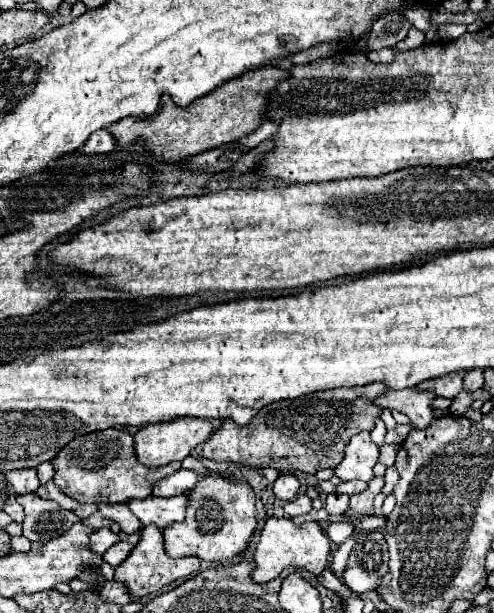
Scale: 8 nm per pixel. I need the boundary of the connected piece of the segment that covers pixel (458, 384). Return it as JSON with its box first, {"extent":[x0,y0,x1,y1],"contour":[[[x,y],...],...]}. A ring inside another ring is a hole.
{"extent":[418,372,464,398],"contour":[[[452,372],[448,376],[442,376],[440,380],[428,380],[428,384],[418,384],[418,390],[434,392],[436,396],[454,398],[462,390],[462,374],[464,372]]]}

